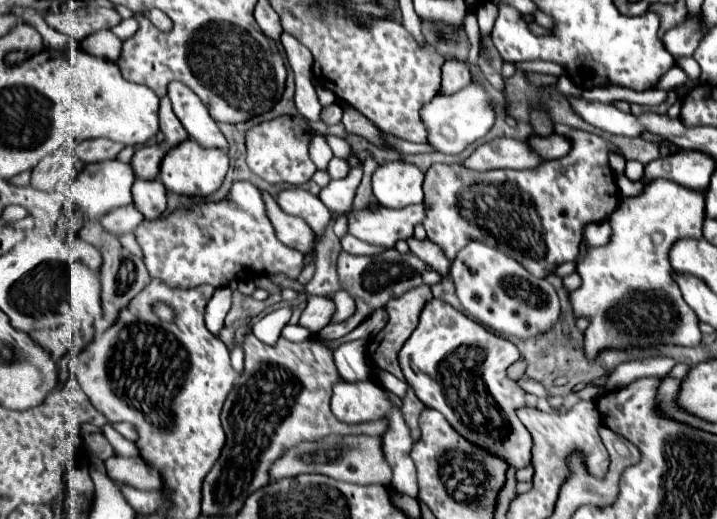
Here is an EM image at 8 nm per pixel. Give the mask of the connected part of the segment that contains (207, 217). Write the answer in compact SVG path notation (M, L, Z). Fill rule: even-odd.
M234 181L226 199L218 203L202 201L176 209L164 219L142 221L134 235L142 247L150 277L164 281L168 287L180 289L204 283L228 287L234 279L242 281L262 277L254 273L298 279L304 263L304 256L299 251L276 241L258 187L250 181Z

